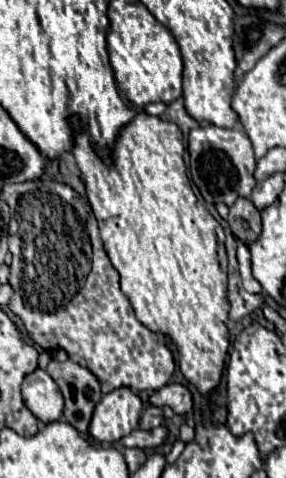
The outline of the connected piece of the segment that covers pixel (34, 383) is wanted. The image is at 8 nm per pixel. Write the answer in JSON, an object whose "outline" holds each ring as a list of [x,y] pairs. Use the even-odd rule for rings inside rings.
{"outline":[[[36,368],[32,374],[26,374],[22,382],[22,398],[30,412],[44,424],[54,422],[62,416],[62,394],[56,382],[42,368]]]}

